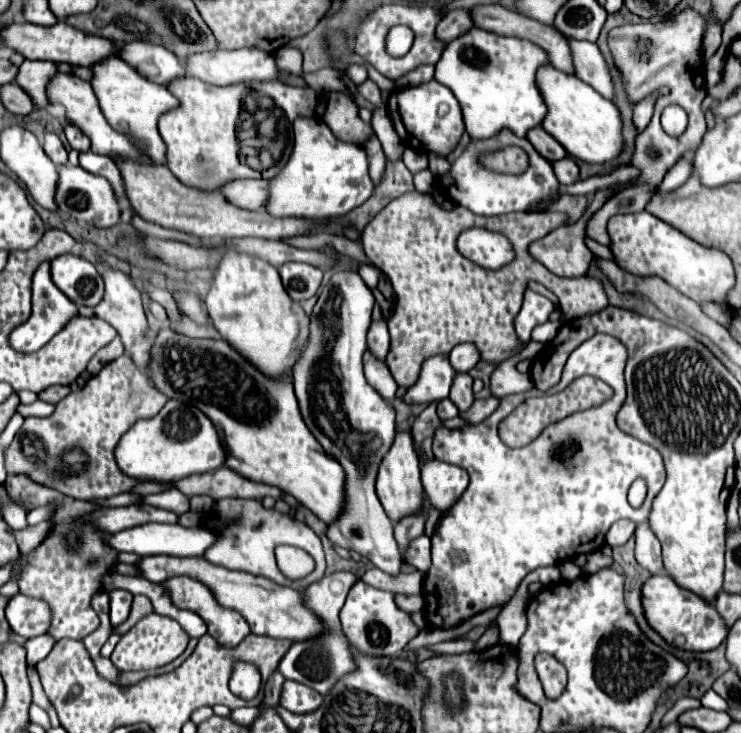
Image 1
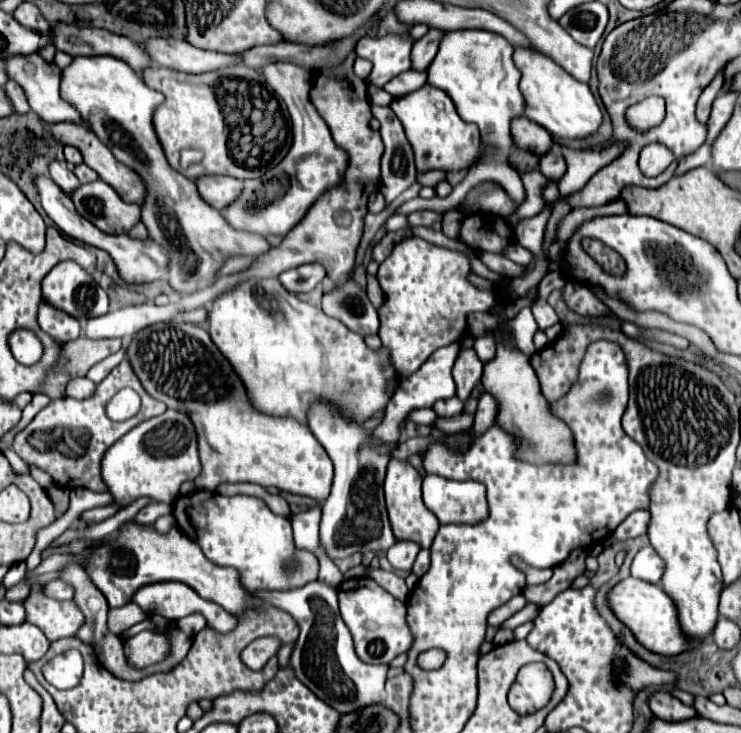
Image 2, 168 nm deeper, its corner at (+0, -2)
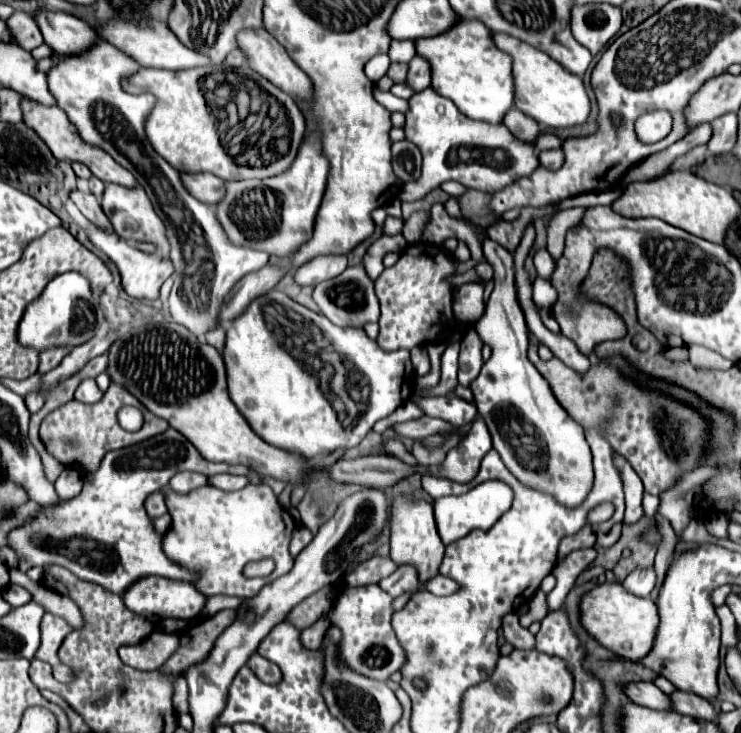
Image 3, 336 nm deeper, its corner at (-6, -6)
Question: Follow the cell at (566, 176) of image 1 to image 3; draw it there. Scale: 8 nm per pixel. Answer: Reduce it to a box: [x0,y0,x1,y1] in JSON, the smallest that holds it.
[538,148,564,170]

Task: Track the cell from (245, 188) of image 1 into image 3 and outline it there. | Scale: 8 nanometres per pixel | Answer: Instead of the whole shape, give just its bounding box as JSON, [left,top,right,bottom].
[180,172,224,204]

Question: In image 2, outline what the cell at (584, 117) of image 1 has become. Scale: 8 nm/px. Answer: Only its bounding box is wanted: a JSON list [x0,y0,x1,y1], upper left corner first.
[514,50,602,140]

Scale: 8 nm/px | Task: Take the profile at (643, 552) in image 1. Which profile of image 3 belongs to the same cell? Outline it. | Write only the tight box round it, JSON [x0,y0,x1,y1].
[622,568,656,598]

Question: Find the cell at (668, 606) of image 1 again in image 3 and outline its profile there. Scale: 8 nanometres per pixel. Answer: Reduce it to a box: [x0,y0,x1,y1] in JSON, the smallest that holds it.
[580,584,658,662]

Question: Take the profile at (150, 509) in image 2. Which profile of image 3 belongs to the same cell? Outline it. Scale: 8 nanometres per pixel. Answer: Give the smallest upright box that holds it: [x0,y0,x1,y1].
[146,492,166,518]

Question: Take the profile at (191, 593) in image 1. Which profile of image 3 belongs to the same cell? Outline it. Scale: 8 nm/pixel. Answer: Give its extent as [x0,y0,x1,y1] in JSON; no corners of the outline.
[122,576,206,620]

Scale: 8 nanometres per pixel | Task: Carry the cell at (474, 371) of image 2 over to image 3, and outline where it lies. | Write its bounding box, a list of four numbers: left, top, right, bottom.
[458,328,482,386]

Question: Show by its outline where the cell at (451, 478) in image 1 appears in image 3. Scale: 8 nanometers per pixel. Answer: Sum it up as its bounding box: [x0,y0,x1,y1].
[434,480,512,546]

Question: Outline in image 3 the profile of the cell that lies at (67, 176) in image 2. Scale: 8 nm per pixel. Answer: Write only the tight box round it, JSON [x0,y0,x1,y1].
[70,190,114,234]

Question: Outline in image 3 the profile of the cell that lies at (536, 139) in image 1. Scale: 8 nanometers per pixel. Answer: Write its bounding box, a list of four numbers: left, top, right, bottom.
[502,108,540,142]

